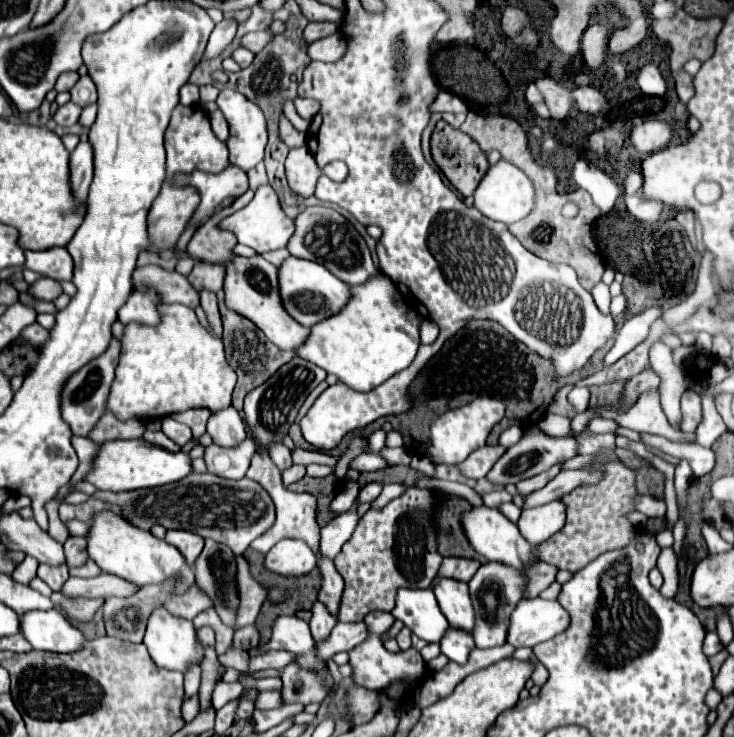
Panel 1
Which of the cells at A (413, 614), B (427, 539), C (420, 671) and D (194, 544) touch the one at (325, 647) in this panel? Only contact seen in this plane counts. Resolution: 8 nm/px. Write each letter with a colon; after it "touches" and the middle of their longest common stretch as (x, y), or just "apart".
A: apart
B: touches (349, 622)
C: touches (363, 639)
D: apart

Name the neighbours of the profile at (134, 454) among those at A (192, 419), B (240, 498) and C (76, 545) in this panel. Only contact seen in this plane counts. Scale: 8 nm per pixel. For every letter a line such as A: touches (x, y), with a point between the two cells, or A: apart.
A: apart
B: touches (143, 488)
C: apart

